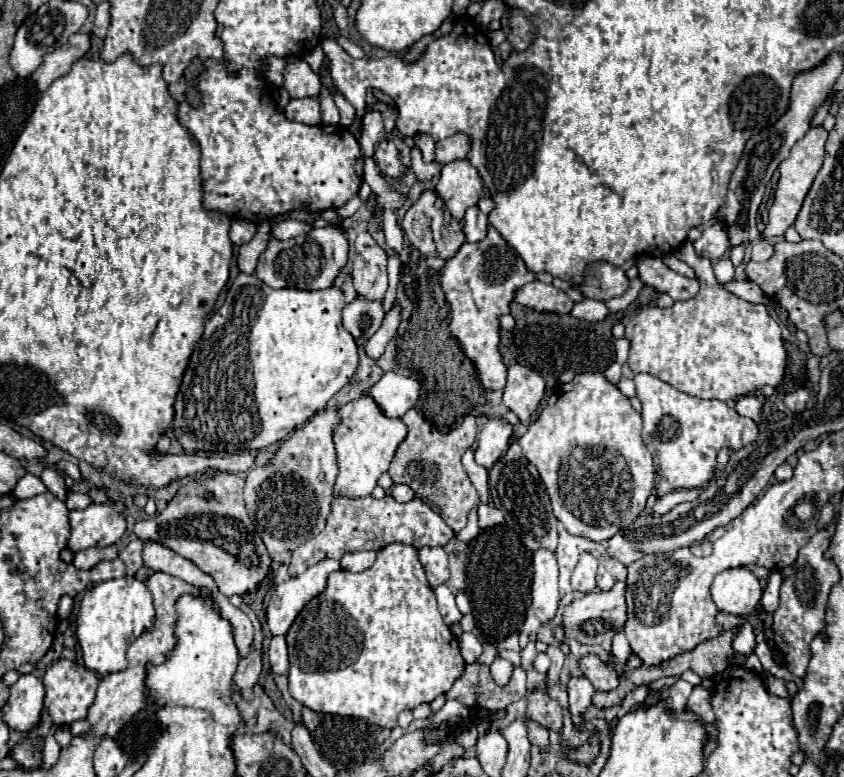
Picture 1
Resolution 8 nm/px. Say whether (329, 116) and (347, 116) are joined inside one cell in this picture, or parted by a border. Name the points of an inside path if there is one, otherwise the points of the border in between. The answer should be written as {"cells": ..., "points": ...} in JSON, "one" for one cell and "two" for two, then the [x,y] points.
{"cells":"two","points":[[333,94],[335,103],[339,108],[340,124]]}

